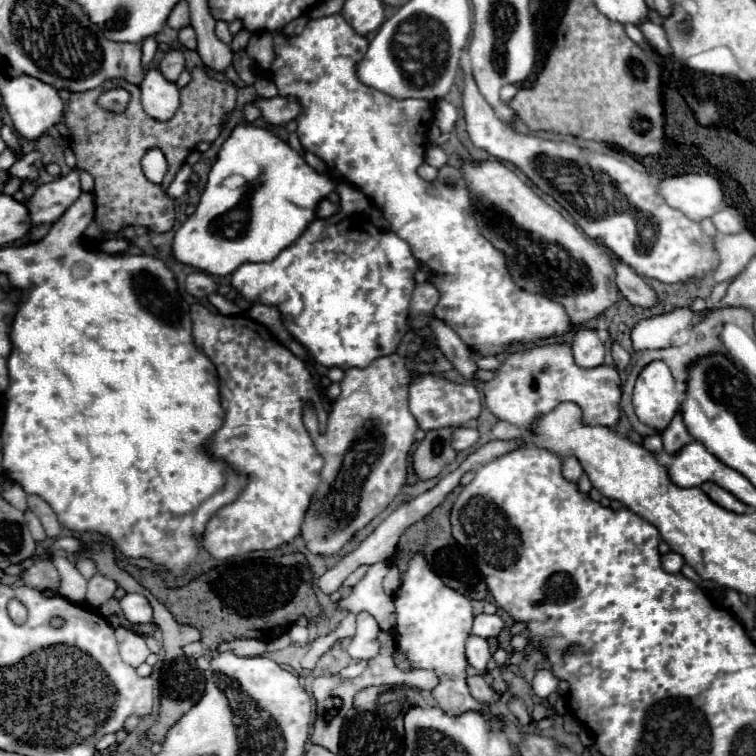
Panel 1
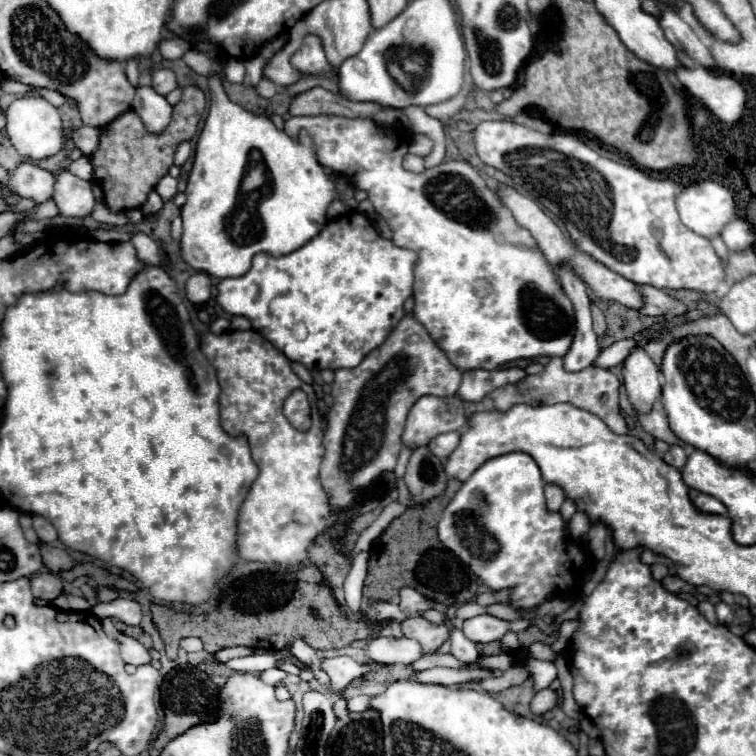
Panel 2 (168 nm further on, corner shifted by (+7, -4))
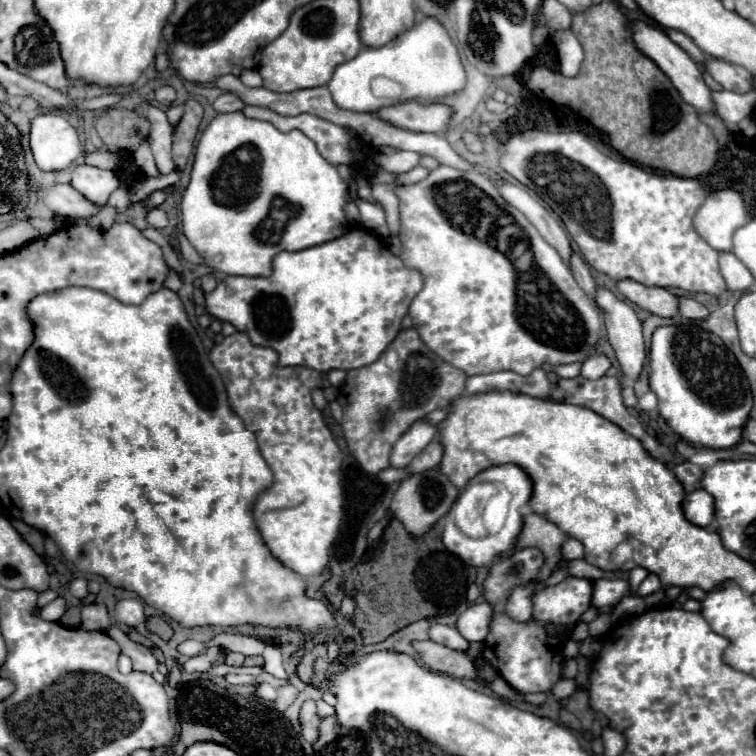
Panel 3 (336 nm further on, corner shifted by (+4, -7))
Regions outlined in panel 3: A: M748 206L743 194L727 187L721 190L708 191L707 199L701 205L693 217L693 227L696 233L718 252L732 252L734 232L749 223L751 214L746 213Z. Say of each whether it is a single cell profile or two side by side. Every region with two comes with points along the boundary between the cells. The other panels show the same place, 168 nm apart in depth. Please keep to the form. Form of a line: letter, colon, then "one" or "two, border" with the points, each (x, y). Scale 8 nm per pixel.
A: one

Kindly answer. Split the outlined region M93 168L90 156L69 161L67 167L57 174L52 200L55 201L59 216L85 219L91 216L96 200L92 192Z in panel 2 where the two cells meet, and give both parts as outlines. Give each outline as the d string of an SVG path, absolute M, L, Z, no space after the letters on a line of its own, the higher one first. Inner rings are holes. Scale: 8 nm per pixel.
M81 156L79 160L69 161L65 167L73 176L78 176L82 180L93 182L93 168L90 162L90 156Z
M65 168L55 177L52 200L63 218L88 218L96 204L92 182L73 176Z

